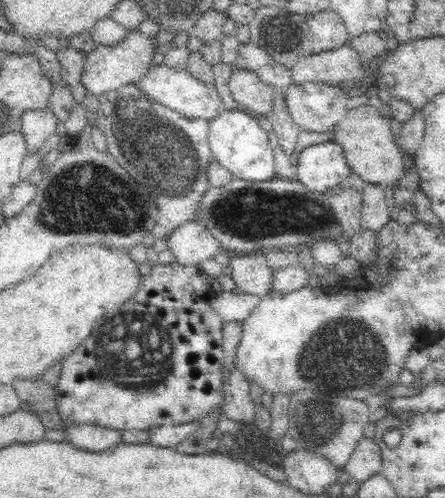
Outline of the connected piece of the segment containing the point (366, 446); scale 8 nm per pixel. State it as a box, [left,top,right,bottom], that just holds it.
[343,435,381,482]

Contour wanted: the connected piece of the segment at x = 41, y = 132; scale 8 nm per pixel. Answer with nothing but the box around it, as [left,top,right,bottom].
[21,106,59,155]

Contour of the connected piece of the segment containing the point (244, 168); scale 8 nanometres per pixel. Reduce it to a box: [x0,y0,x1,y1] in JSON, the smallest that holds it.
[209,109,277,181]

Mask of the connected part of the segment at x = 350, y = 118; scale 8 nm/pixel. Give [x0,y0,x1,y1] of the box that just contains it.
[334,103,408,188]

